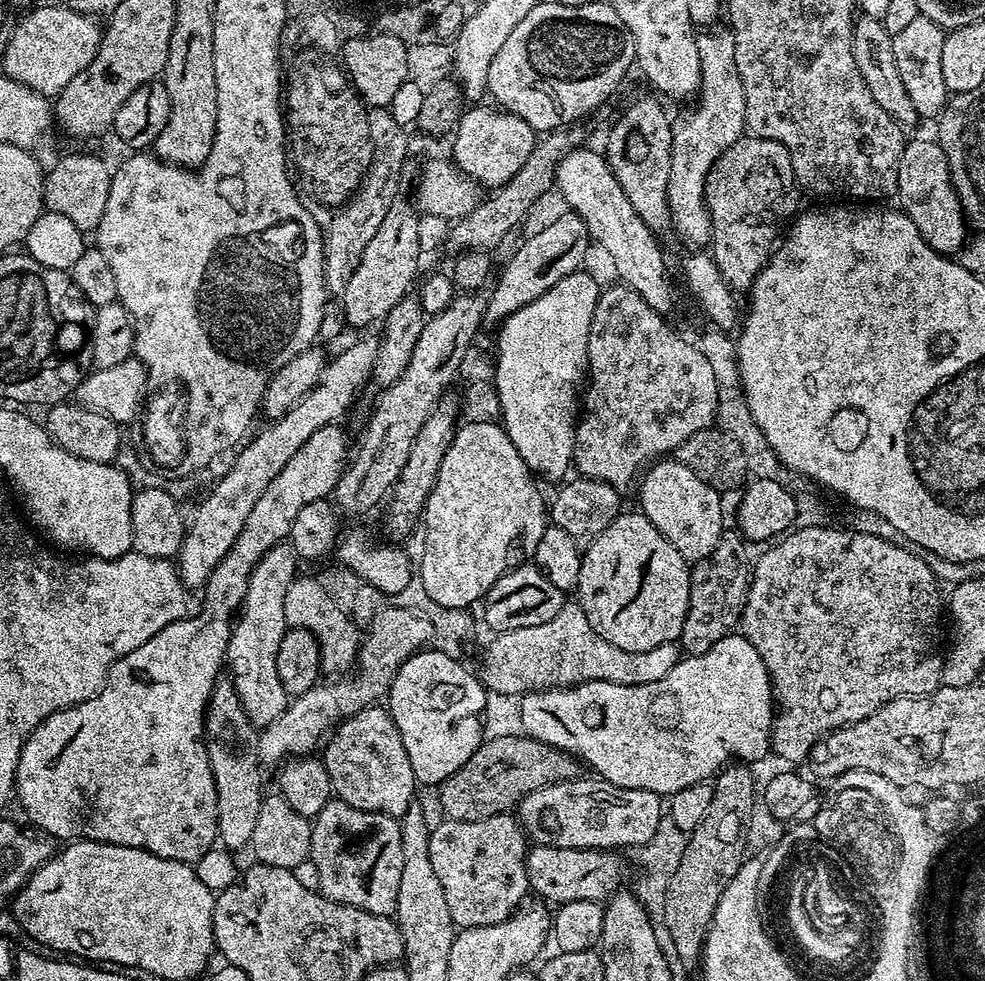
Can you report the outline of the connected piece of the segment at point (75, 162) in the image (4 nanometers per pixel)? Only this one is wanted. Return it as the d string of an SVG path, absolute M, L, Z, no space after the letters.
M76 152L73 156L64 156L44 174L44 206L54 214L63 214L70 218L74 226L85 234L95 233L98 222L102 222L102 213L106 210L106 198L110 198L112 172L110 164L96 156L87 156Z

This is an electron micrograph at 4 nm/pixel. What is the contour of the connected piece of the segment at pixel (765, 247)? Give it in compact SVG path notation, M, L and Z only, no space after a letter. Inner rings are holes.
M745 134L716 159L704 187L704 201L712 223L710 255L718 266L722 278L733 290L751 289L756 276L768 263L768 258L781 239L786 225L797 215L796 203L799 202L800 196L802 197L802 192L796 182L790 154L786 146L778 142Z

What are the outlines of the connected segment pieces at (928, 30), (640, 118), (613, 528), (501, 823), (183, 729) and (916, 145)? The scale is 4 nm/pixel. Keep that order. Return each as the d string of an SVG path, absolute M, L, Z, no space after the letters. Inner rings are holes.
M918 15L914 22L903 27L902 32L893 35L894 62L898 66L898 75L906 86L906 94L910 94L910 102L914 102L914 110L918 110L921 118L939 117L950 95L946 86L946 78L942 78L942 46L946 32L930 18Z
M655 95L636 100L616 121L608 132L608 145L602 148L618 186L622 186L630 206L638 210L638 218L657 234L673 231L672 215L668 206L670 182L670 146L672 145L672 120L664 113L661 101Z
M624 510L583 549L574 596L586 614L586 622L590 622L592 629L602 634L606 642L627 652L654 650L654 646L679 641L682 634L690 606L690 565L658 530L654 530L643 512Z
M505 814L478 822L445 819L443 823L434 828L434 844L439 850L433 851L431 861L442 890L446 890L446 906L450 906L450 918L457 929L507 920L530 892L526 833L517 817Z
M339 423L327 424L322 426L322 430L310 434L310 438L306 438L304 445L294 453L294 458L290 458L290 462L286 462L286 466L282 466L282 470L278 470L278 478L274 478L274 482L270 482L270 486L266 486L266 490L262 490L262 498L258 498L258 502L254 502L254 510L250 510L250 515L246 517L246 524L242 526L242 534L238 534L238 538L234 538L234 546L230 546L226 558L222 558L222 562L218 562L218 566L214 566L210 578L204 584L202 589L204 601L200 604L200 613L197 616L189 614L183 620L176 620L170 626L158 630L158 634L154 634L154 638L150 638L150 642L142 642L142 646L138 646L138 650L130 650L130 654L126 654L122 658L118 658L118 662L114 662L114 666L108 672L108 677L104 679L104 685L96 691L94 696L91 696L86 702L75 704L72 708L64 708L60 712L50 714L33 730L28 741L22 746L22 754L18 758L18 766L14 770L16 773L14 796L17 801L20 799L20 808L28 815L27 823L29 825L48 833L57 841L64 840L60 842L75 842L79 839L97 840L103 844L145 848L147 852L158 858L177 860L190 865L195 865L196 861L202 858L202 854L206 854L214 847L218 840L218 794L214 786L214 774L210 770L210 758L204 745L208 700L212 696L212 690L215 688L217 680L221 679L222 669L225 667L228 655L228 643L232 637L234 617L239 613L246 598L246 586L250 582L250 574L254 570L254 566L258 564L262 554L266 554L266 550L288 540L290 530L294 526L294 518L298 518L299 512L305 506L310 506L310 502L328 500L331 497L338 478L345 470L346 461L350 456L350 444L348 448L348 440L344 437L344 432L340 427Z
M909 139L905 143L900 155L900 161L898 162L898 186L896 190L899 207L914 222L914 226L918 226L918 234L922 234L922 238L926 238L929 246L936 252L945 254L959 253L966 243L966 235L964 236L966 221L964 211L960 208L960 199L952 185L952 175L948 169L948 159L939 142L935 139Z

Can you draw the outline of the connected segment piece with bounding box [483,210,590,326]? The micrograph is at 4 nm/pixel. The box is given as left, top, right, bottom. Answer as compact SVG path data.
M565 211L565 216L549 222L545 228L537 230L533 236L528 236L516 248L516 253L504 264L500 277L491 285L492 292L487 293L488 305L484 311L485 325L499 325L510 314L514 314L522 306L534 302L534 298L542 298L546 290L550 290L562 278L572 272L581 271L584 255L588 252L590 237L584 219L575 212Z

